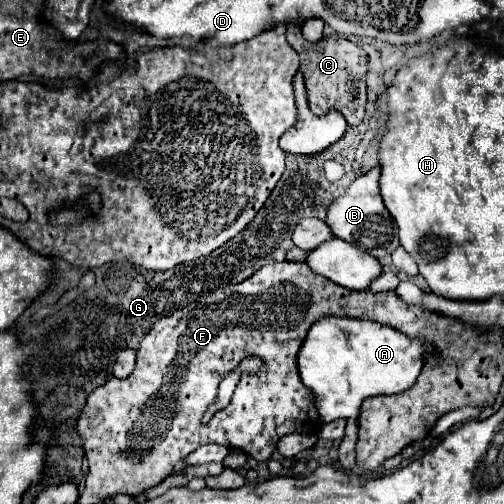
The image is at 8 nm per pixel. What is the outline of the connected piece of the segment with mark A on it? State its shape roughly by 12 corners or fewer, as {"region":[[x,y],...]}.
{"region":[[326,316],[298,354],[322,422],[406,392],[436,350]]}

